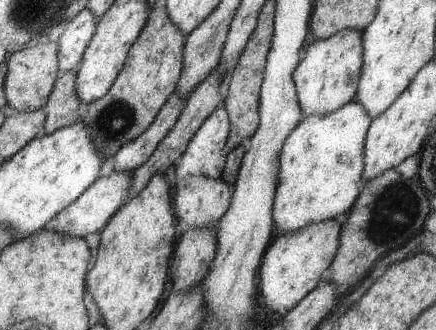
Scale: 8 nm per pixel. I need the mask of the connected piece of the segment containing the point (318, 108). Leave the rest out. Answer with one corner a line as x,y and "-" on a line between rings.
338,30
329,39
316,40
306,48
306,58
301,60
294,70
293,82
303,117
310,114
328,114
356,96
360,74
362,72
364,48
360,30

